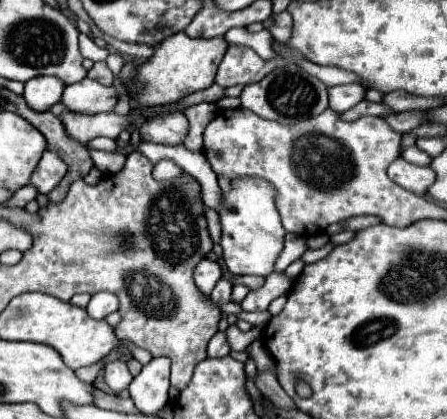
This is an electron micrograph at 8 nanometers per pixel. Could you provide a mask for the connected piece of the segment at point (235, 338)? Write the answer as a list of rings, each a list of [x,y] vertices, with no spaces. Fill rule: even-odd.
[[[230,325],[230,327],[226,329],[226,339],[228,339],[232,351],[244,351],[252,341],[260,339],[260,335],[262,335],[262,327],[254,327],[254,329],[248,331],[248,333],[242,333],[236,325]]]

